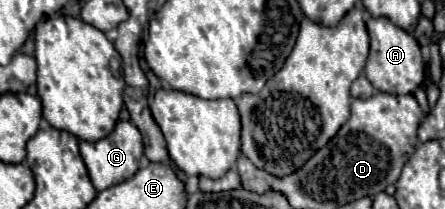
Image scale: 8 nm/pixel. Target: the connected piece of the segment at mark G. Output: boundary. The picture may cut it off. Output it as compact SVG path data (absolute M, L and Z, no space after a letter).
M118 122L110 136L96 140L96 142L84 142L82 140L80 142L80 154L82 154L82 160L88 168L88 174L92 178L94 188L100 192L100 190L106 190L108 186L114 186L114 184L120 184L124 180L132 178L132 174L140 166L144 146L142 146L140 132L136 130L136 126L132 122Z

